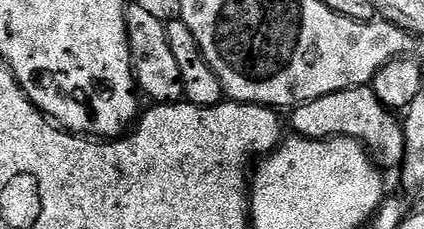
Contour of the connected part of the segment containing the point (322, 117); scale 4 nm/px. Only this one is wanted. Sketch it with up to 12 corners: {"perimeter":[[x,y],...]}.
{"perimeter":[[370,86],[294,108],[296,136],[357,139],[380,168],[403,162],[403,124]]}

